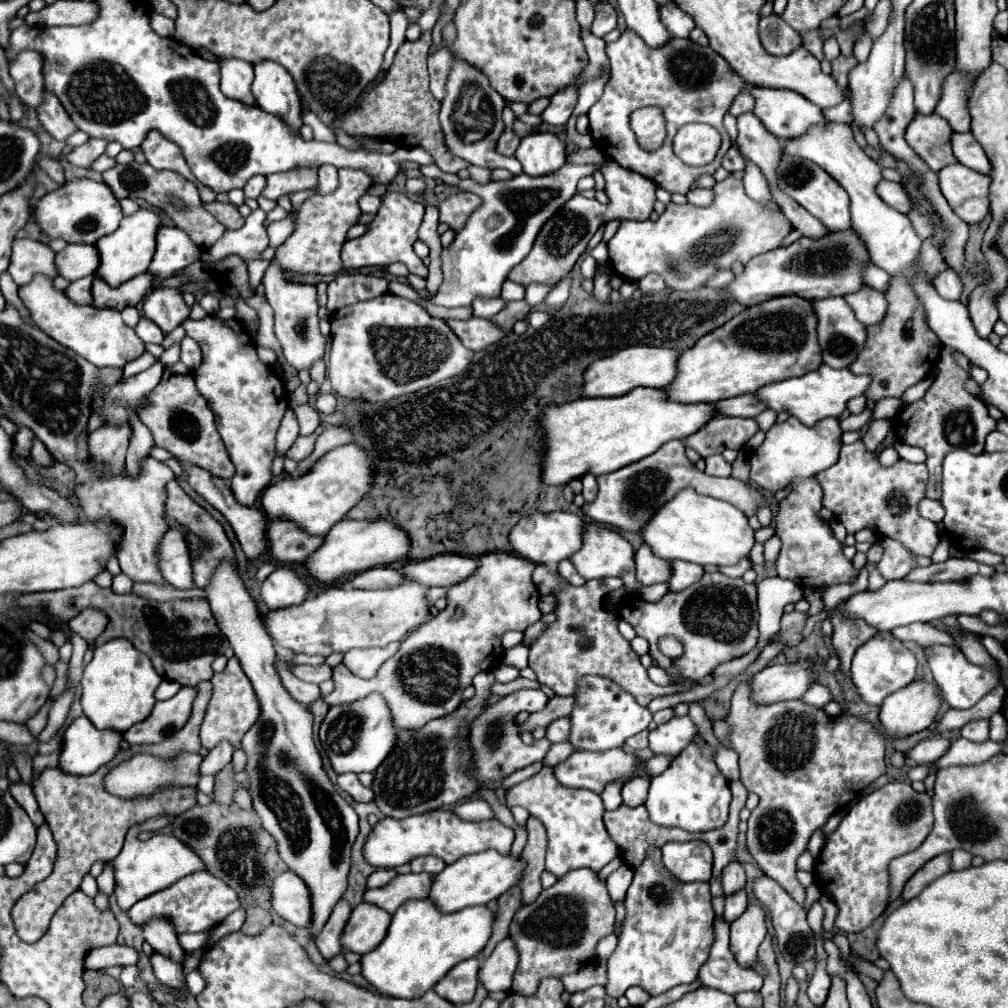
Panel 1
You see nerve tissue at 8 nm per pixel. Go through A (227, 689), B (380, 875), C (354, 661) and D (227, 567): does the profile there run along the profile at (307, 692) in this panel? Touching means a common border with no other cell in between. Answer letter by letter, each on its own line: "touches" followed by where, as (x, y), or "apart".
A: apart
B: apart
C: apart
D: touches (285, 687)

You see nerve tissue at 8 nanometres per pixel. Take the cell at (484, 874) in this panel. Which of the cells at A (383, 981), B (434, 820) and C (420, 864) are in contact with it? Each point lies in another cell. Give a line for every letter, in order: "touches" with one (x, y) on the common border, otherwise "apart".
A: touches (454, 911)
B: touches (478, 852)
C: touches (440, 871)

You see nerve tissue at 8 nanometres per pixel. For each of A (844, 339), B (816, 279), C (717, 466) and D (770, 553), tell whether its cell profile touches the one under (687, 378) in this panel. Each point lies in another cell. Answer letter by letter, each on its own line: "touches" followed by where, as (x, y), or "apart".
A: touches (816, 331)
B: touches (780, 295)
C: apart
D: apart

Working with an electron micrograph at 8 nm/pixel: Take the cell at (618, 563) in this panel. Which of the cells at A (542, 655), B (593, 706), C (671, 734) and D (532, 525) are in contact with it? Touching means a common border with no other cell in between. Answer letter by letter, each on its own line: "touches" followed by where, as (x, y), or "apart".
A: touches (608, 576)
B: apart
C: apart
D: touches (582, 540)

